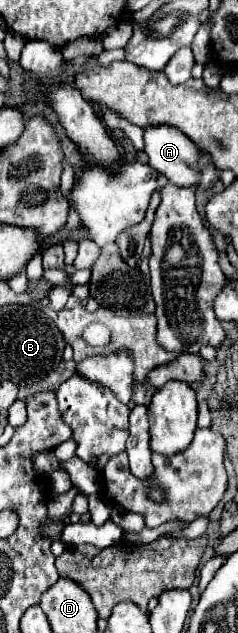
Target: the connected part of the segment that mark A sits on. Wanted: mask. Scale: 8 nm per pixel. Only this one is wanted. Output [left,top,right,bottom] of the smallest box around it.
[145,128,199,188]

